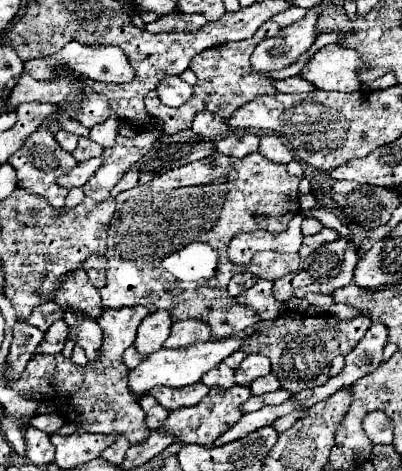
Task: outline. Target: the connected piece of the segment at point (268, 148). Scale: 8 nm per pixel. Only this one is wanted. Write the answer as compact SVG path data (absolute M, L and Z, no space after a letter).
M264 135L260 139L260 153L274 163L290 163L294 157L278 135Z

